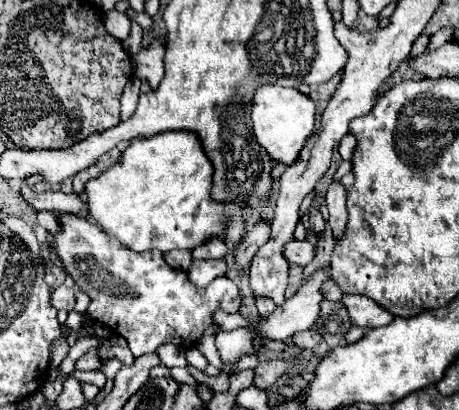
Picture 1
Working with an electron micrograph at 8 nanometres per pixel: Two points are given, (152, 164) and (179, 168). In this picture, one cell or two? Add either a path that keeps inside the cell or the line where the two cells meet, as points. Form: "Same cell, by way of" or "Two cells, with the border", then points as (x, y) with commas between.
Same cell, by way of (165, 167)

